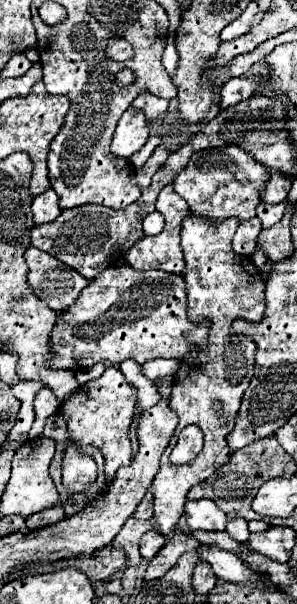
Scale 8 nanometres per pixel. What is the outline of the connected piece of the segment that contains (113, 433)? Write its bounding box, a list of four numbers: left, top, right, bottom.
[58,367,136,501]

